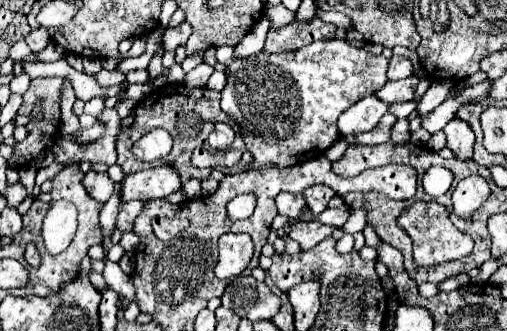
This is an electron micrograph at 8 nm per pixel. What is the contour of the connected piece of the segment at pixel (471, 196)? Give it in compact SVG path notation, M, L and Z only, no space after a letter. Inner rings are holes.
M470 175L466 179L462 179L454 193L452 193L452 203L454 203L454 213L464 219L464 221L472 221L472 215L488 201L490 197L490 185L484 177L480 175Z

